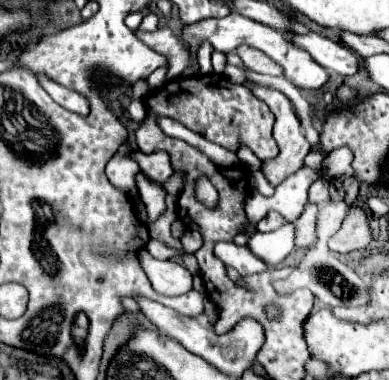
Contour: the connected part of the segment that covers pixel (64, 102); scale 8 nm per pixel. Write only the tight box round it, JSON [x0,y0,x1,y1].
[40,79,88,113]

